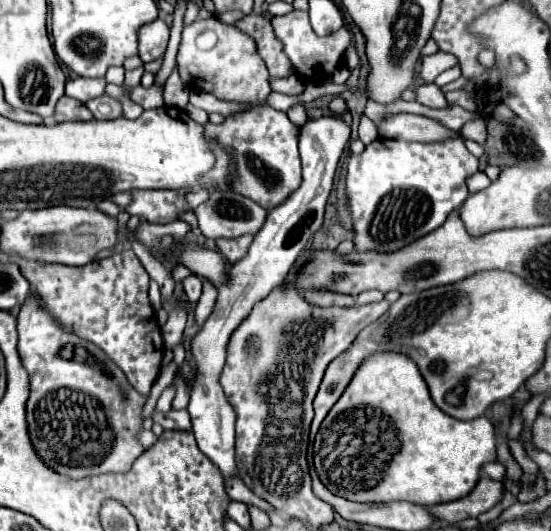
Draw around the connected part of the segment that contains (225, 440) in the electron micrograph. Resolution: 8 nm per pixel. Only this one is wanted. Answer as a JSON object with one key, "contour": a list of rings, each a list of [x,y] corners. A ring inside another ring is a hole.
{"contour":[[[323,115],[319,119],[311,119],[301,127],[299,137],[299,155],[303,163],[303,183],[301,187],[279,207],[271,209],[267,221],[259,235],[253,239],[247,255],[231,265],[229,269],[229,283],[219,287],[219,295],[213,307],[213,313],[207,317],[203,327],[191,339],[191,353],[195,359],[195,379],[191,389],[189,401],[189,415],[193,433],[197,439],[199,449],[221,469],[223,477],[237,475],[235,467],[235,411],[229,405],[221,385],[219,375],[225,365],[225,347],[229,335],[237,329],[237,323],[249,315],[253,303],[259,303],[269,295],[277,285],[283,283],[285,275],[289,275],[291,267],[299,253],[307,247],[307,241],[323,227],[325,205],[329,193],[333,189],[333,177],[339,163],[339,157],[349,141],[351,129],[349,125],[337,115]]]}

